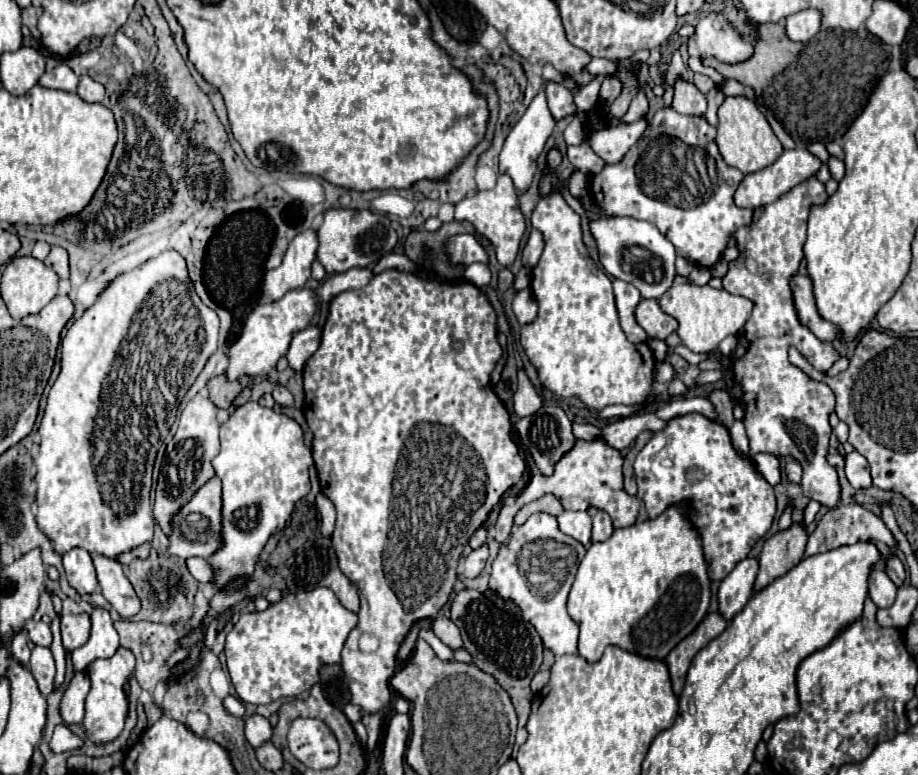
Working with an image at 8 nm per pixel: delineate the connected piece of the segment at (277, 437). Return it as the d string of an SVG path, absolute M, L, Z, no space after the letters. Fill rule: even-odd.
M248 401L230 415L226 423L220 427L220 453L212 459L212 467L222 481L222 549L208 557L208 565L212 569L212 587L216 591L224 589L236 577L242 577L246 583L254 575L254 567L260 559L260 553L266 541L284 529L288 517L292 515L296 503L310 493L310 477L308 469L312 467L312 451L304 445L304 435L300 425L286 417L284 413L276 413L274 409L266 409L256 401ZM250 507L256 507L256 515L246 515Z

